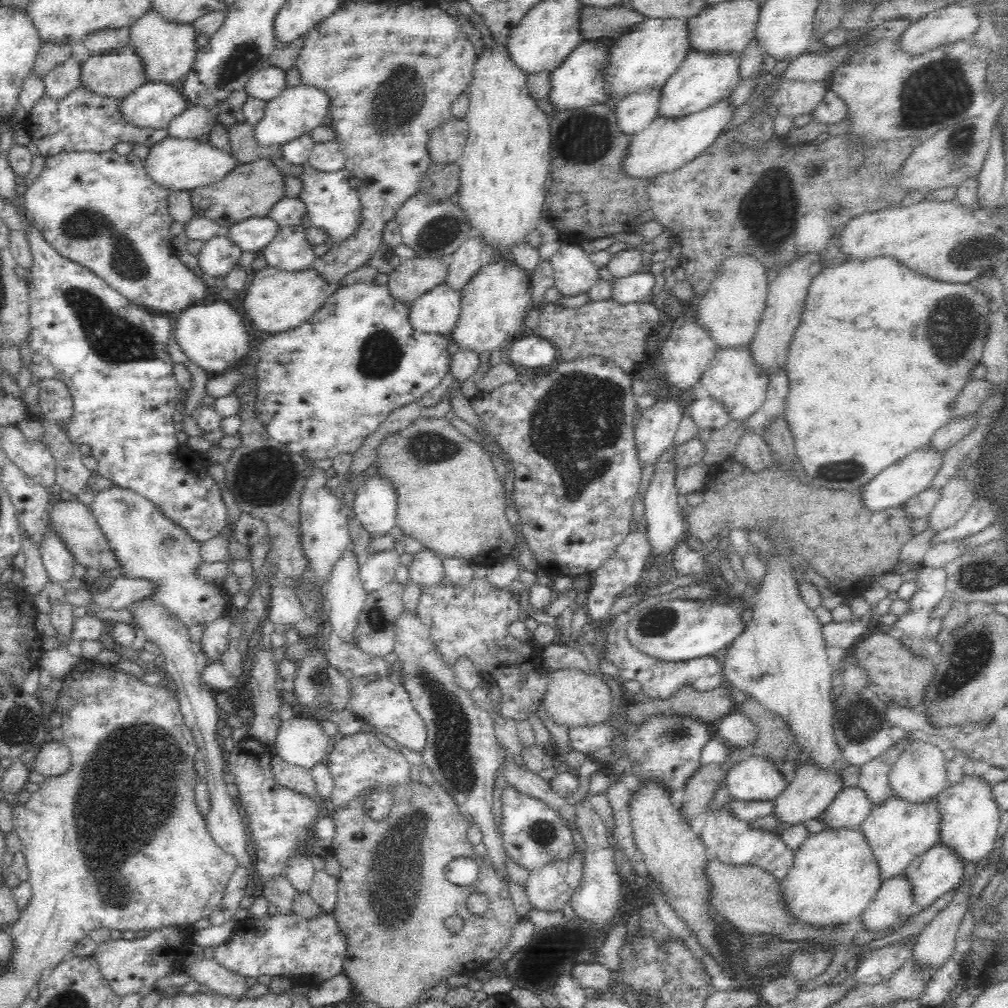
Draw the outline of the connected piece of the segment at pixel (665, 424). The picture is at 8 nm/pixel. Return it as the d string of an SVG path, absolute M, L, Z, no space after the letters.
M667 396L657 400L651 408L639 412L635 423L634 443L636 443L636 449L638 449L640 467L643 468L646 464L655 466L658 459L667 451L667 448L672 446L678 424L683 417L682 412L684 412L684 409L682 409L680 401L672 400Z

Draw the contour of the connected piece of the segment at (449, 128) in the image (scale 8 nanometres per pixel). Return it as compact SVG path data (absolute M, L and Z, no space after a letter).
M450 118L434 128L428 141L428 155L432 164L452 164L462 156L469 129L465 120Z

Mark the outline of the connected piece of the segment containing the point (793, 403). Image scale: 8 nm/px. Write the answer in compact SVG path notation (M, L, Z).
M892 257L845 260L842 264L821 269L808 287L800 322L787 350L784 366L788 377L788 394L783 416L794 439L798 463L813 484L832 490L858 489L870 482L880 470L929 444L931 436L950 421L951 408L958 392L970 381L972 369L981 362L982 344L988 331L988 300L990 297L984 291L978 291L968 283L947 283L916 275Z

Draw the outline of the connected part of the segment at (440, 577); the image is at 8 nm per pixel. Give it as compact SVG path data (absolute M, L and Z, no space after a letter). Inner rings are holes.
M429 549L414 556L409 572L410 580L420 588L440 585L445 579L442 557Z

